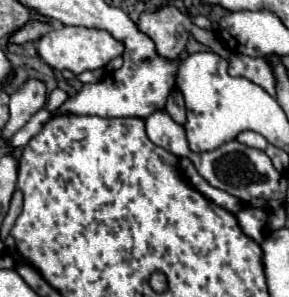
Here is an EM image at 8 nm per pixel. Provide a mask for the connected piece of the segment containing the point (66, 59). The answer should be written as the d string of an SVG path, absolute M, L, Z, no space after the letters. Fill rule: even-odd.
M58 25L54 27L50 33L42 35L38 45L36 45L38 55L42 57L42 61L54 69L70 69L72 73L80 75L86 69L94 71L104 67L108 61L112 61L114 57L124 53L124 43L116 41L108 31L102 29L88 29L88 27L66 27L66 25Z

